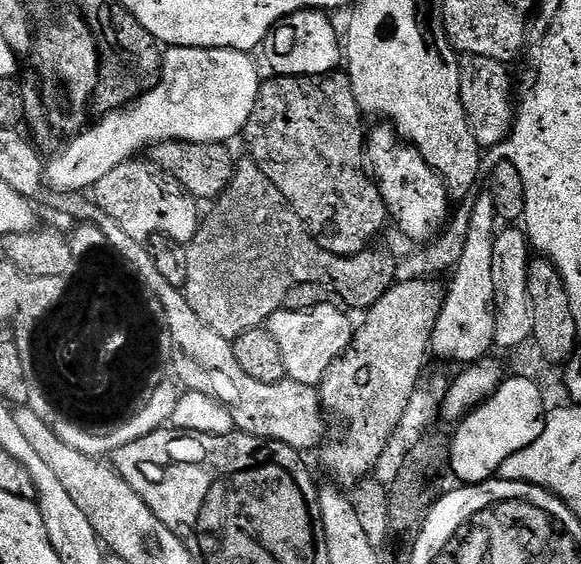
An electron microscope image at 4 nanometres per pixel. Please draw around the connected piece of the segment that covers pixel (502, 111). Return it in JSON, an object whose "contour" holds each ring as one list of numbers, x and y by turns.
{"contour":[[466,54,460,57,461,102,469,120,470,131,480,149,489,146,502,147,513,125,513,102,511,106,511,74,504,63,495,58]]}

